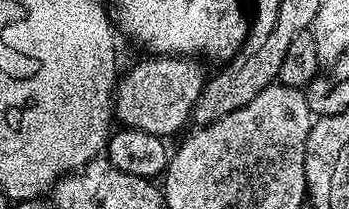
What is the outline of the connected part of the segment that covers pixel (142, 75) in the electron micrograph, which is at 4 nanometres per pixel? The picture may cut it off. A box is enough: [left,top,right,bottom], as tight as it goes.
[112,55,207,137]

